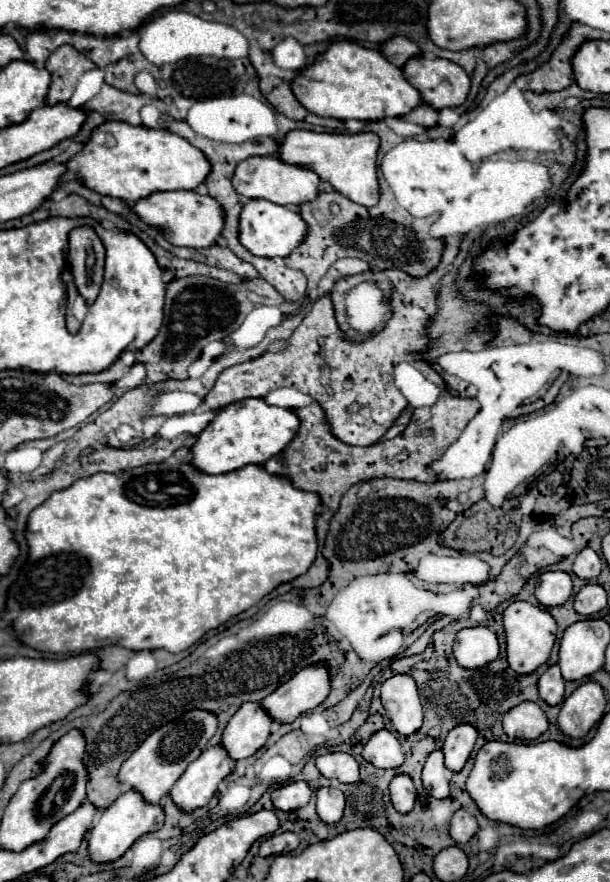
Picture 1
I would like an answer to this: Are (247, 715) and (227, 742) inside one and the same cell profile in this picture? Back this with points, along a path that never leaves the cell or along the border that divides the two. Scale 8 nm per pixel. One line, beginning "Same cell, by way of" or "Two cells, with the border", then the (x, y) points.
Same cell, by way of (244, 732)

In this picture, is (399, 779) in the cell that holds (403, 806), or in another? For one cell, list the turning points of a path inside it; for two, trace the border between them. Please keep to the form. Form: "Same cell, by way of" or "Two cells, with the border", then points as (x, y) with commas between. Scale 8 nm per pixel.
Same cell, by way of (401, 793)

